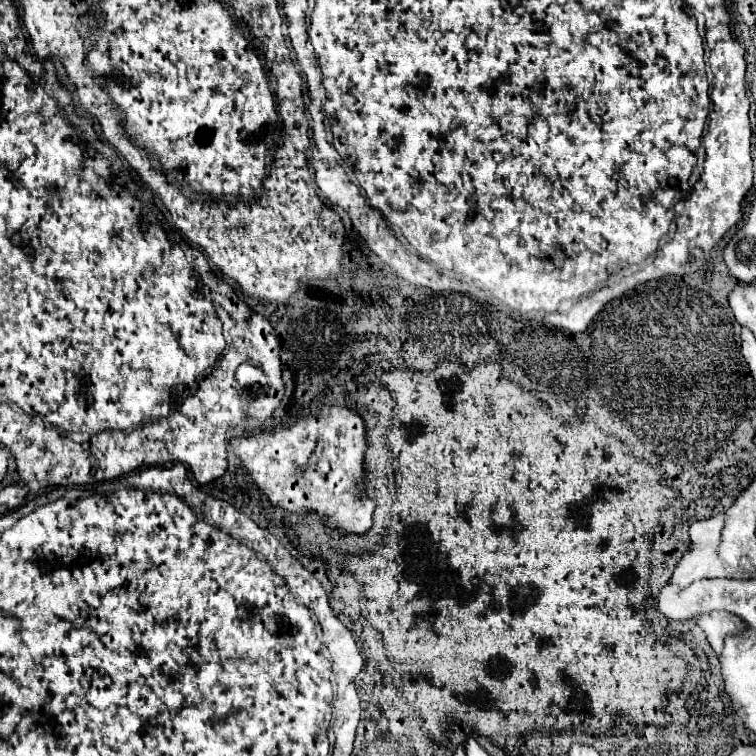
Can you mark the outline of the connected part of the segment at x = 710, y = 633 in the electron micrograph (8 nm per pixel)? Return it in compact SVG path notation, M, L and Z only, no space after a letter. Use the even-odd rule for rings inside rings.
M727 613L699 615L697 625L705 631L711 647L717 653L721 653L721 645L723 645L723 639L727 633L731 635L731 633L739 633L739 629L743 629L743 621L739 621L739 617L727 615Z

